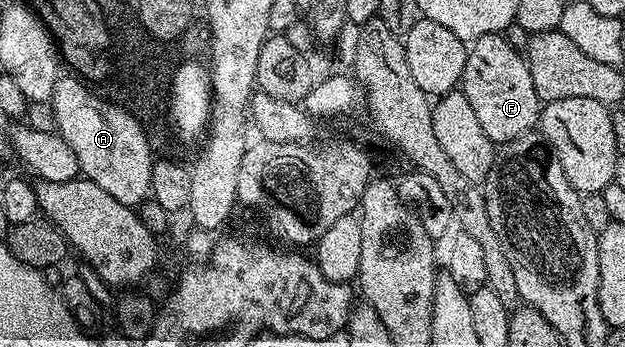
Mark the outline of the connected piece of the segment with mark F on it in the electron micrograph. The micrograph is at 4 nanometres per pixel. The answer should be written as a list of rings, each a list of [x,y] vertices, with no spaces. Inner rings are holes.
[[[506,34],[486,35],[468,46],[461,90],[473,105],[481,129],[502,145],[521,137],[538,124],[541,102],[533,85],[533,76],[524,52],[509,45]]]

